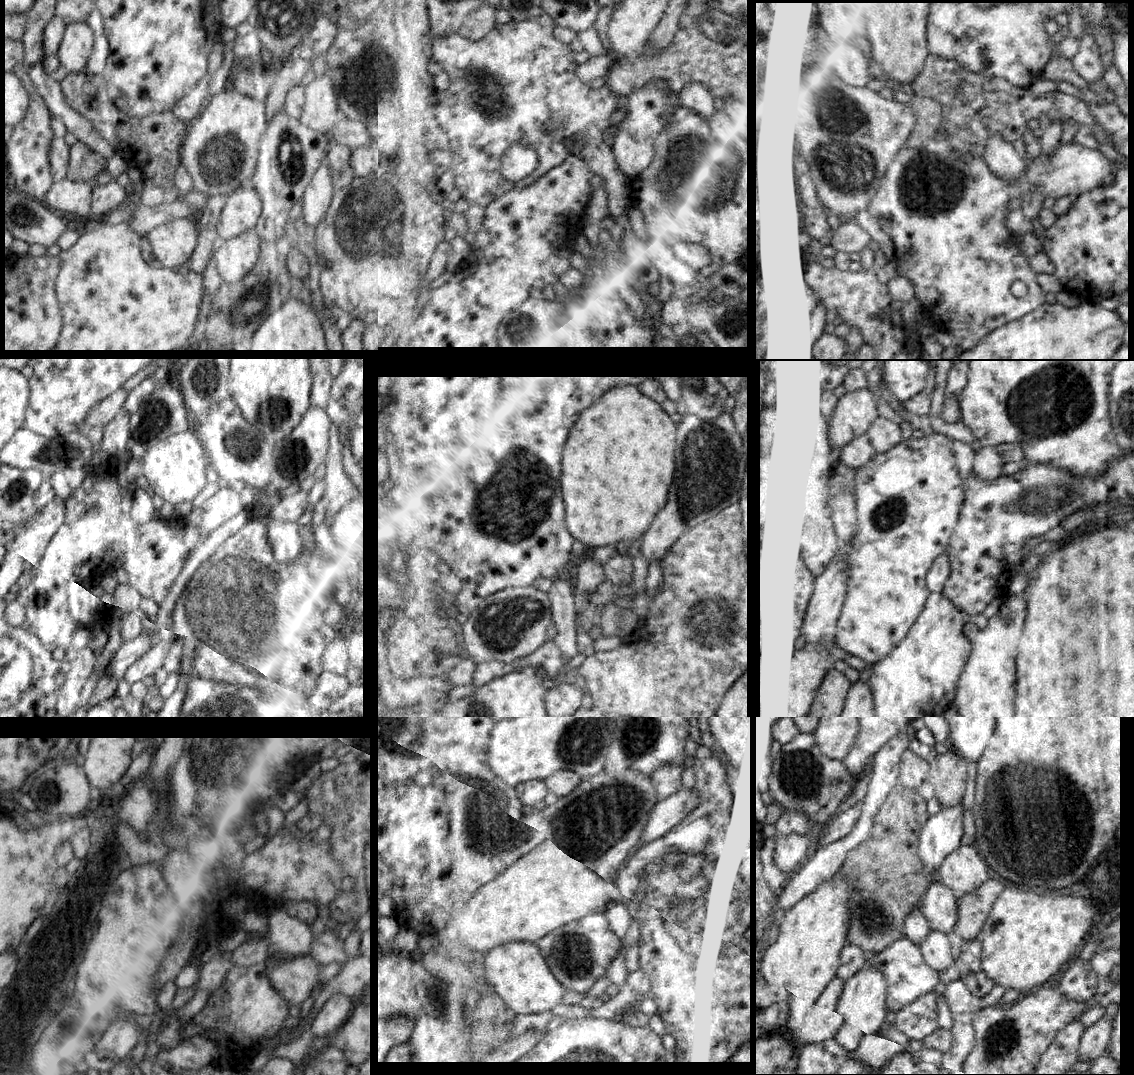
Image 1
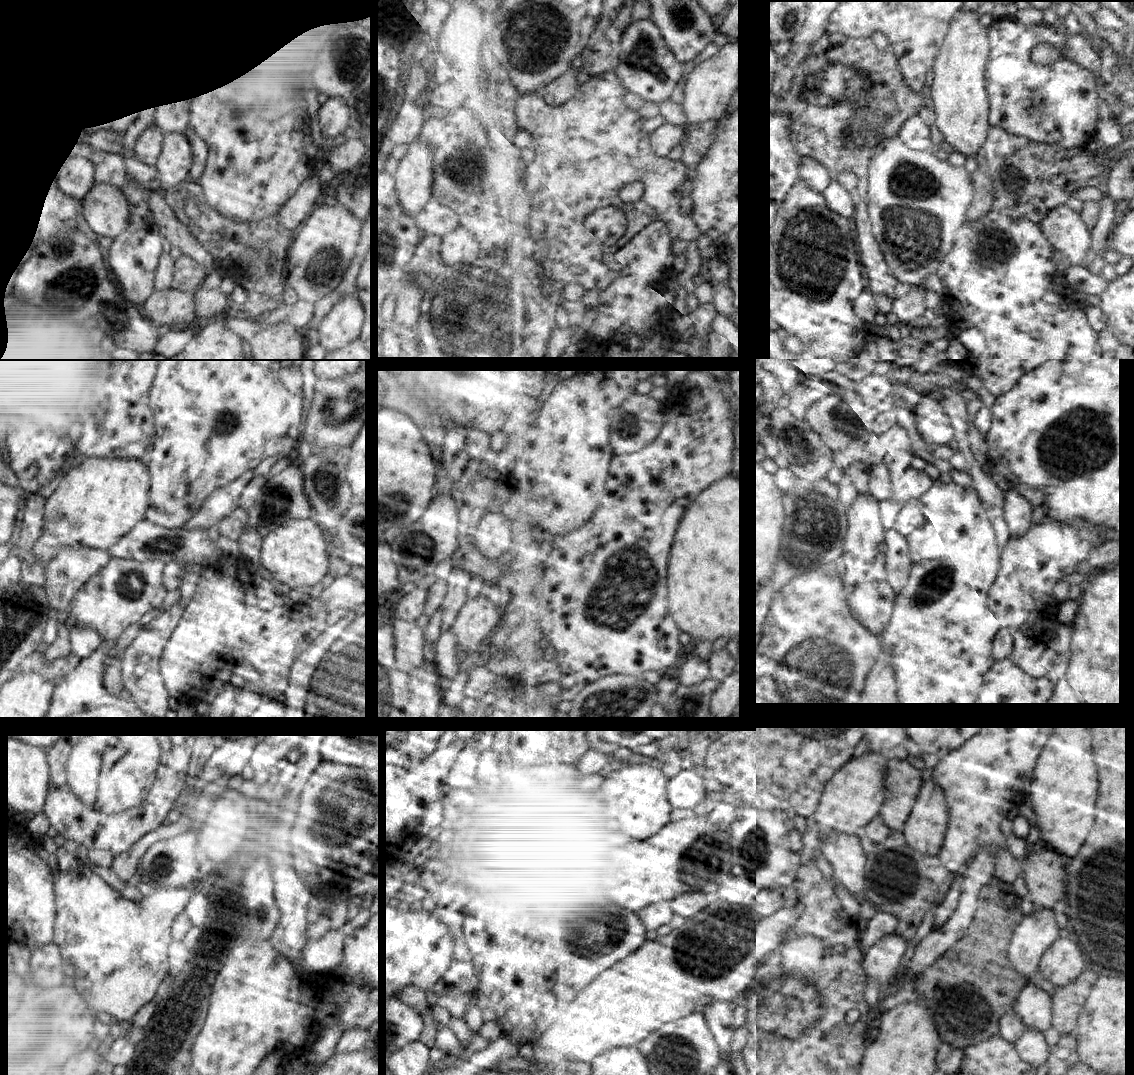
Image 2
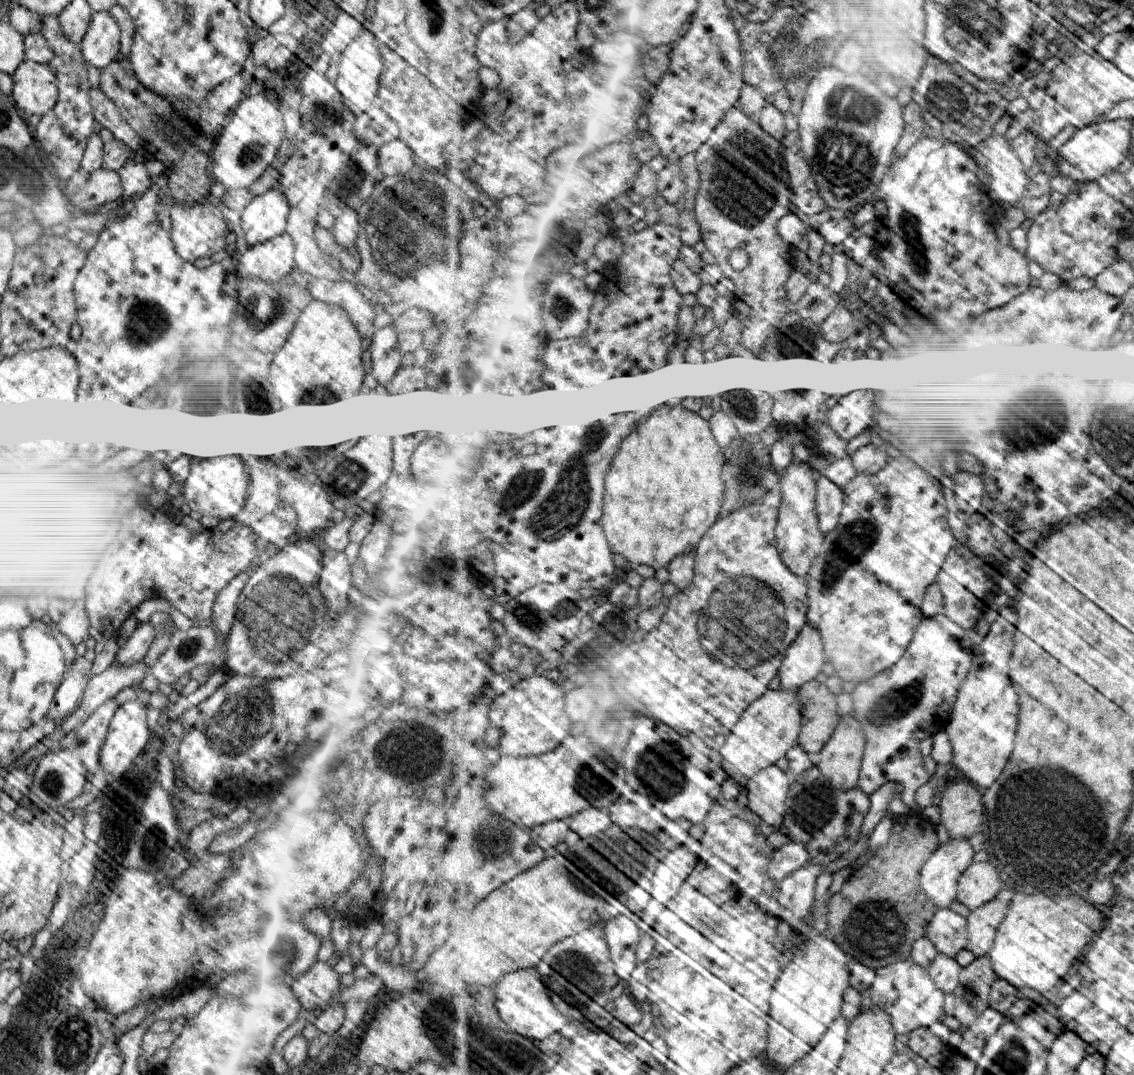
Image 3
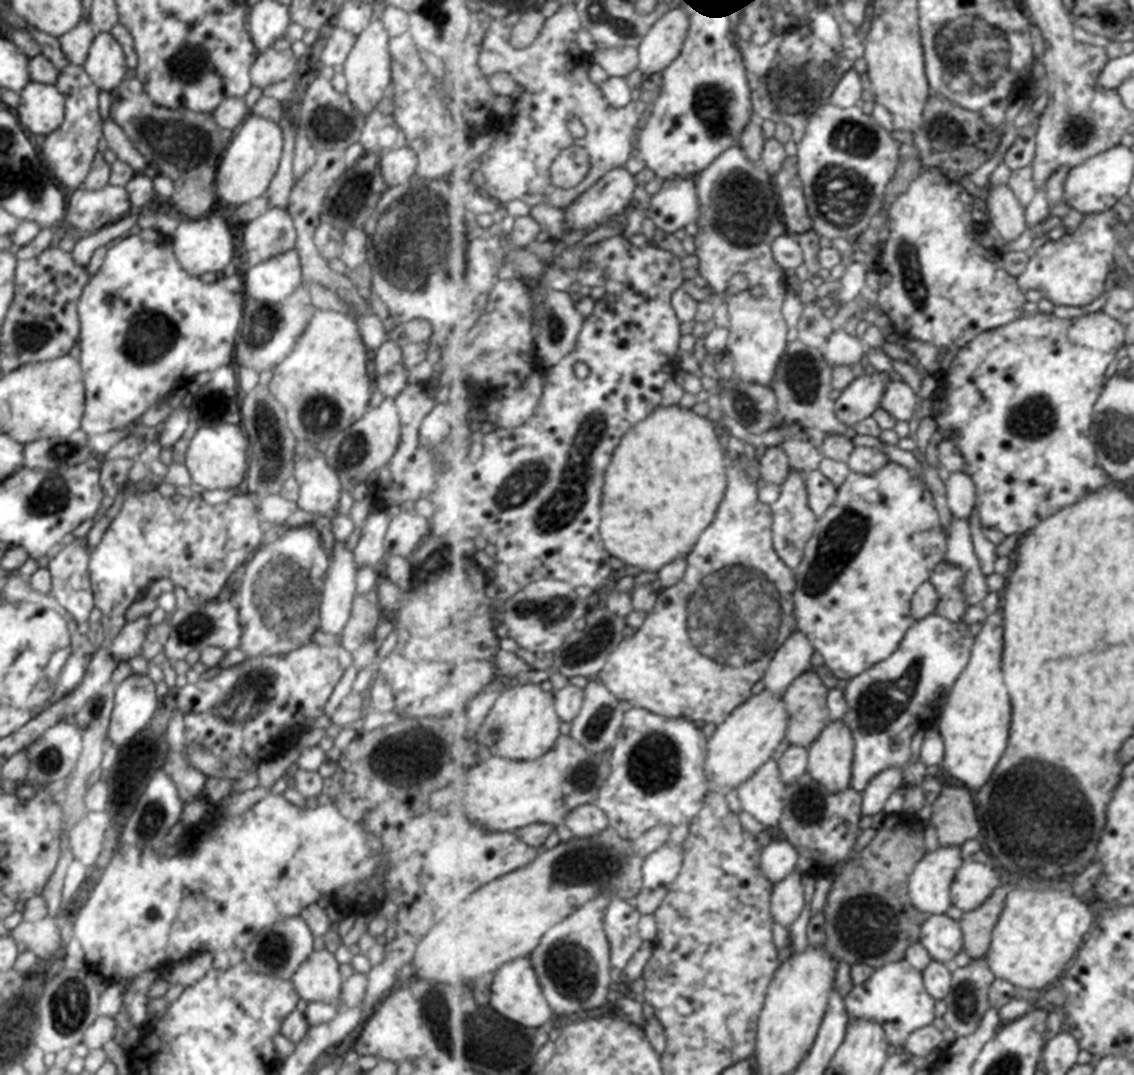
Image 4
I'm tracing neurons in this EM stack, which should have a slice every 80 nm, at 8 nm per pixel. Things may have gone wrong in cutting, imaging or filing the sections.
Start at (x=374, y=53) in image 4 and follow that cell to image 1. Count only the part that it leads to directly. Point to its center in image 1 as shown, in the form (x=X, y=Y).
(x=320, y=113)

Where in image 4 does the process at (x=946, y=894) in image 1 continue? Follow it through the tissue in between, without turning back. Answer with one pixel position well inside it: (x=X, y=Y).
(x=942, y=937)

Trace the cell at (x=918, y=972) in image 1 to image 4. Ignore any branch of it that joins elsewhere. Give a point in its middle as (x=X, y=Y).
(x=896, y=996)

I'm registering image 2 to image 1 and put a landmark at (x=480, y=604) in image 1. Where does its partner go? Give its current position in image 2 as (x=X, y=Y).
(x=584, y=693)

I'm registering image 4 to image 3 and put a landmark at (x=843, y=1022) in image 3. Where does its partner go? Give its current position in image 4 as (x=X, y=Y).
(x=839, y=1019)

